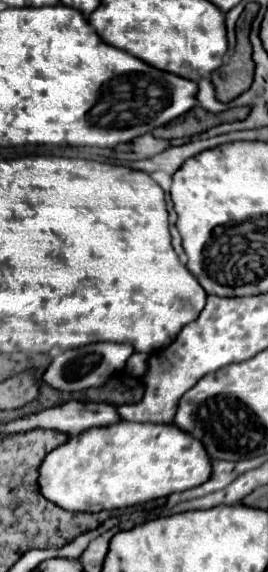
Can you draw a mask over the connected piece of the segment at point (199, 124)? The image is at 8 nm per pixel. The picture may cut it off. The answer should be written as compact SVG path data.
M194 107L188 113L184 113L182 117L178 117L176 121L154 129L152 135L158 139L178 139L178 137L192 137L192 135L200 135L216 125L228 123L228 121L240 121L244 117L248 117L248 107L238 107L238 109L228 109L222 113L208 113L202 107Z

